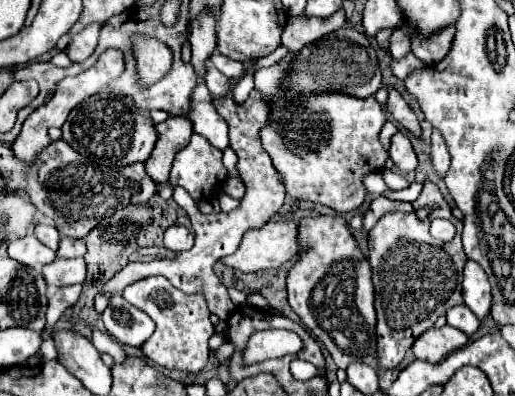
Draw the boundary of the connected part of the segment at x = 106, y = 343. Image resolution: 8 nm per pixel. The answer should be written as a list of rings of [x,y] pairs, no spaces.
[[[91,327],[91,333],[93,333],[91,343],[97,347],[99,353],[109,353],[115,359],[115,363],[125,363],[127,355],[125,355],[125,351],[121,349],[121,345],[115,339],[111,339],[107,333],[101,333],[95,327]]]

